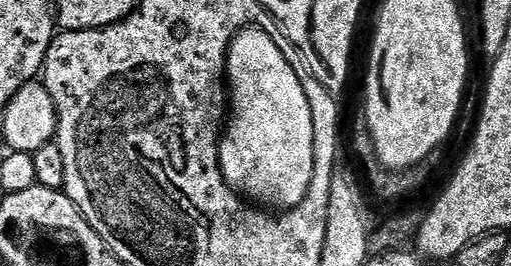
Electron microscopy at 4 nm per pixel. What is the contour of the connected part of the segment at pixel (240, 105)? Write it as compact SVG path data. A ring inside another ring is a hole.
M254 25L238 31L225 62L227 122L217 156L227 185L238 195L265 209L299 205L313 176L311 105L297 71L287 65L275 41Z

